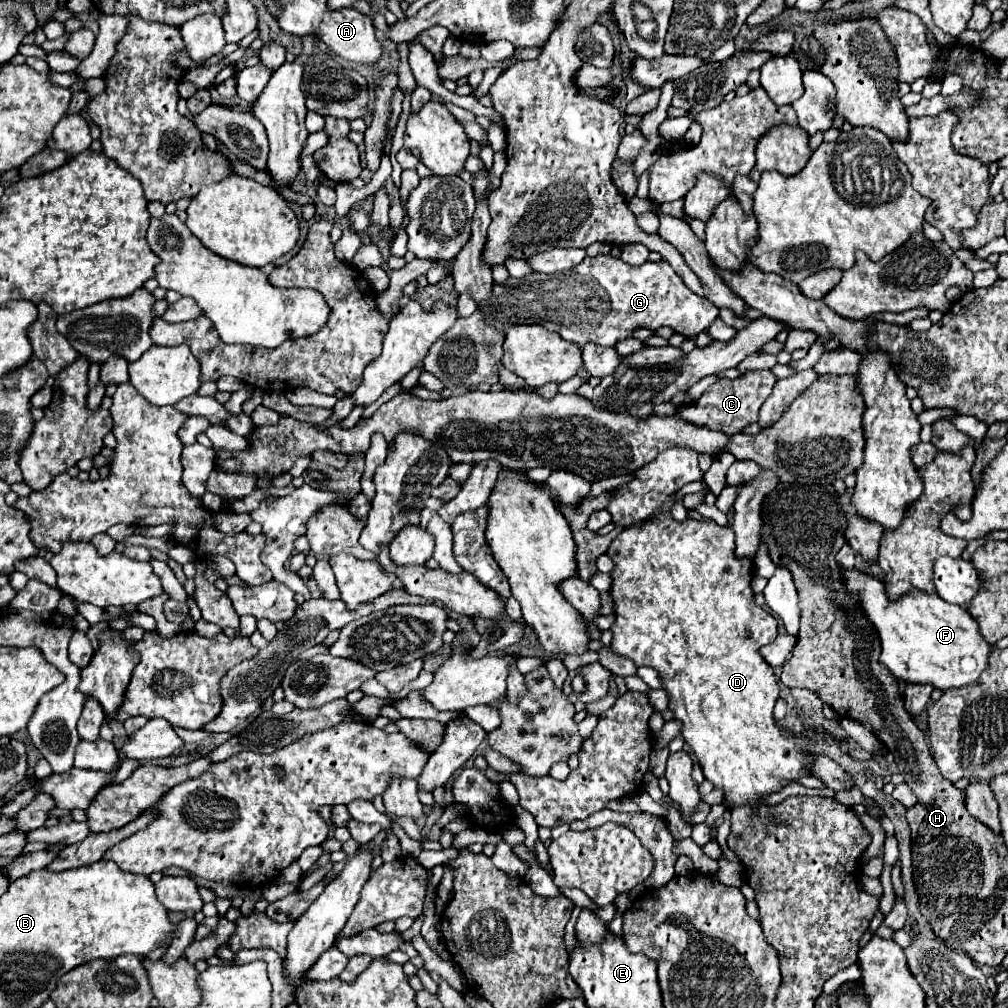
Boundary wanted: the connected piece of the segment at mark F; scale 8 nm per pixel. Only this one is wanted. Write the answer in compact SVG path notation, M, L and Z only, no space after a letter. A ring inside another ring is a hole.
M841 567L841 579L845 587L857 595L857 605L863 615L875 627L881 641L879 661L897 677L909 683L927 683L935 689L947 691L963 687L979 679L979 673L987 669L987 657L991 645L983 641L977 631L977 621L959 605L947 605L937 593L923 593L911 589L897 601L889 601L885 583L873 575L857 569Z

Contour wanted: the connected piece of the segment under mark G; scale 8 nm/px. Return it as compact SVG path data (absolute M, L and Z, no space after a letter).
M611 255L585 257L575 269L567 269L567 271L559 271L551 275L531 273L521 279L509 277L505 283L493 281L489 313L501 325L539 323L545 329L559 333L561 339L571 341L579 347L583 347L585 343L595 343L601 347L615 347L617 341L631 337L633 331L639 327L657 329L665 325L665 327L671 327L675 333L681 333L685 337L695 337L719 317L719 309L711 305L711 301L707 301L705 297L691 293L683 285L683 279L671 269L671 265L665 259L657 263L643 263L639 267L633 267L621 259L613 259Z

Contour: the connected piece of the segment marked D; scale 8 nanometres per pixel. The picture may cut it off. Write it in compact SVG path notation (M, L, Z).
M655 513L651 519L629 525L627 529L623 529L613 543L607 549L609 559L615 563L613 571L609 573L613 583L611 583L611 599L613 599L613 607L615 607L615 623L611 625L611 633L613 633L613 641L611 641L611 649L615 649L615 653L627 659L631 659L635 665L647 665L653 667L663 683L663 689L669 697L669 709L673 711L673 717L677 721L683 723L681 727L681 735L685 737L689 749L697 755L703 775L713 781L715 787L725 789L725 799L731 801L731 805L747 805L747 803L763 803L761 797L773 791L781 789L781 781L789 779L795 781L803 775L809 775L809 771L801 765L809 739L795 735L795 733L787 733L783 729L779 729L775 725L773 719L773 705L775 705L775 697L779 697L779 687L777 687L777 679L773 675L773 667L767 665L763 661L763 657L759 655L759 649L767 643L771 643L777 637L777 619L767 613L765 609L761 609L755 599L753 599L753 591L751 591L751 579L755 575L753 571L753 563L749 559L739 559L735 555L735 535L731 527L719 527L715 521L711 519L685 519L683 523L675 521L671 517L671 513Z

